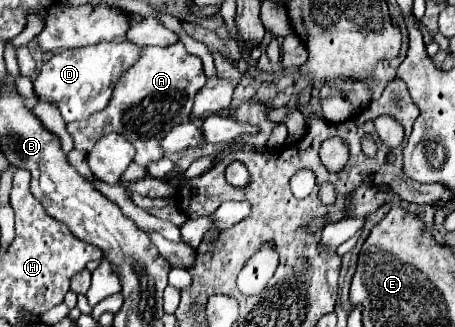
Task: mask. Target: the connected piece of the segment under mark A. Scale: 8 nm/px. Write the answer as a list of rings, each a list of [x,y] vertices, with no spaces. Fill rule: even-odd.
[[[176,42],[168,48],[144,48],[140,60],[120,76],[114,86],[112,100],[108,106],[88,120],[68,124],[68,132],[74,136],[74,148],[86,150],[96,144],[108,132],[120,132],[134,148],[136,148],[136,162],[140,166],[148,166],[148,162],[158,160],[164,156],[160,148],[160,140],[184,120],[190,118],[192,104],[196,92],[206,84],[202,60],[188,54],[182,42]]]

